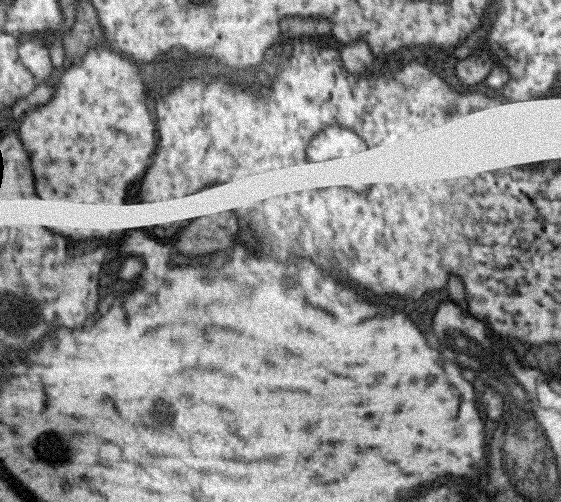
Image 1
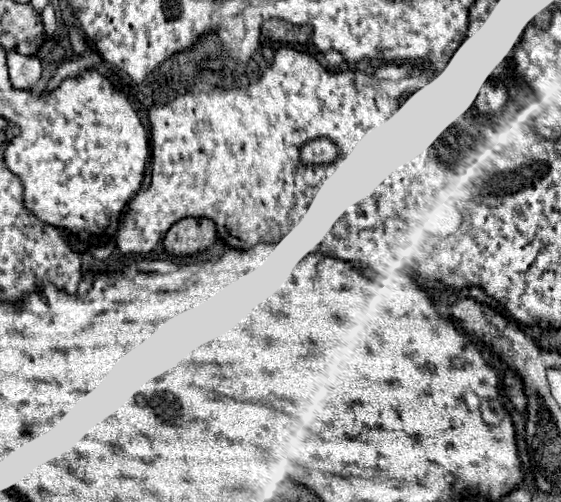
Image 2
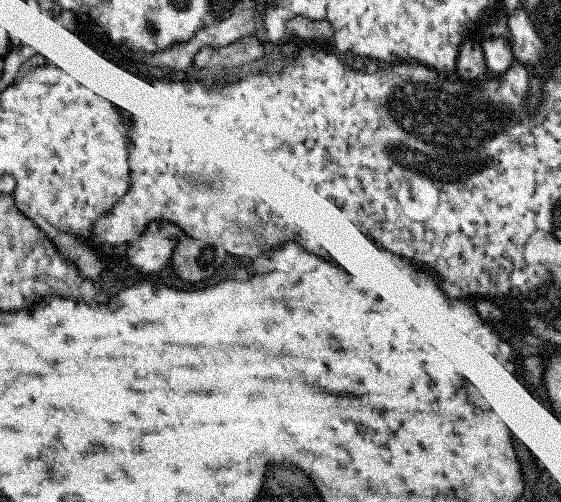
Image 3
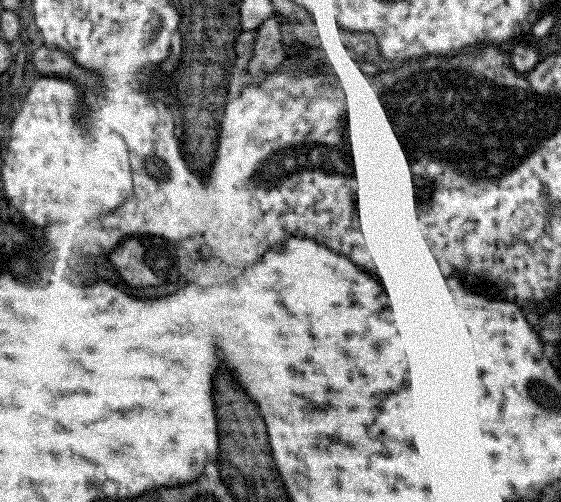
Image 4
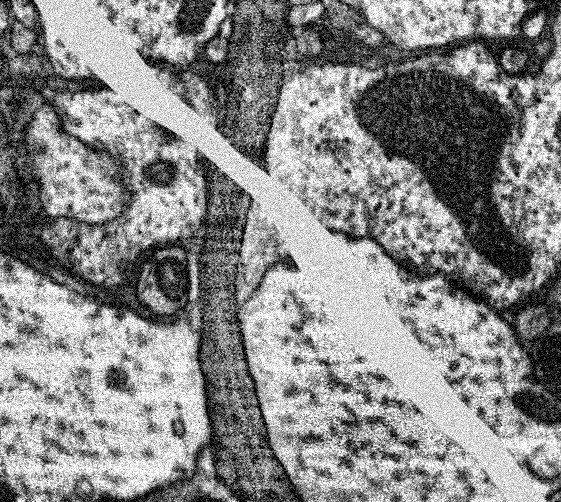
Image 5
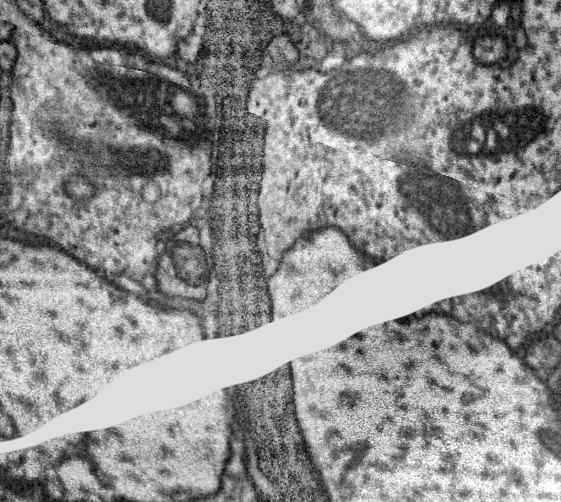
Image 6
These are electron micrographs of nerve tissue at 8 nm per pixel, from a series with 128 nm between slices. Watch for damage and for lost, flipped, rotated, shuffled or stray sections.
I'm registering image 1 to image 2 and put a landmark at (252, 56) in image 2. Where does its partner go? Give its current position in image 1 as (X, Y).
(274, 48)

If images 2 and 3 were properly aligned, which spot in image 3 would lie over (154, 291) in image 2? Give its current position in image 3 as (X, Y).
(176, 310)

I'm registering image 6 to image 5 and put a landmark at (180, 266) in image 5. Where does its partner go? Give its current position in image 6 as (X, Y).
(195, 245)

